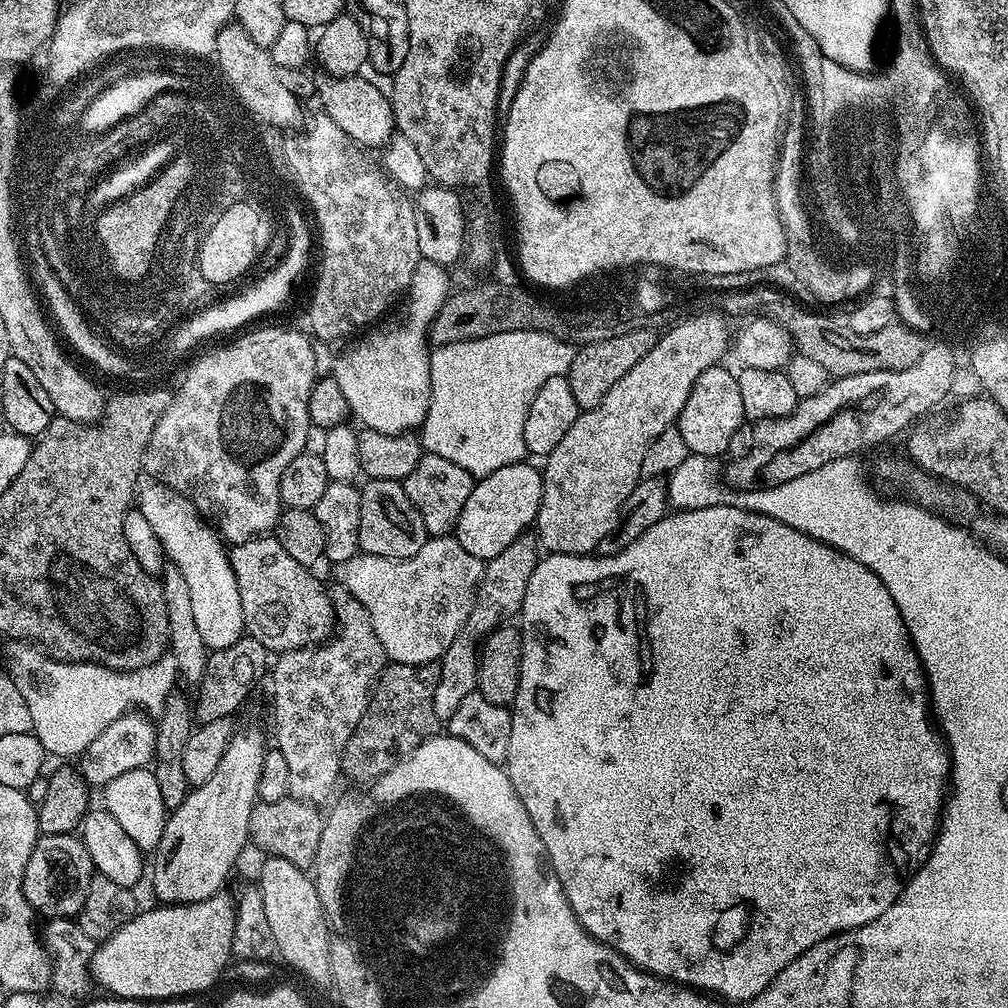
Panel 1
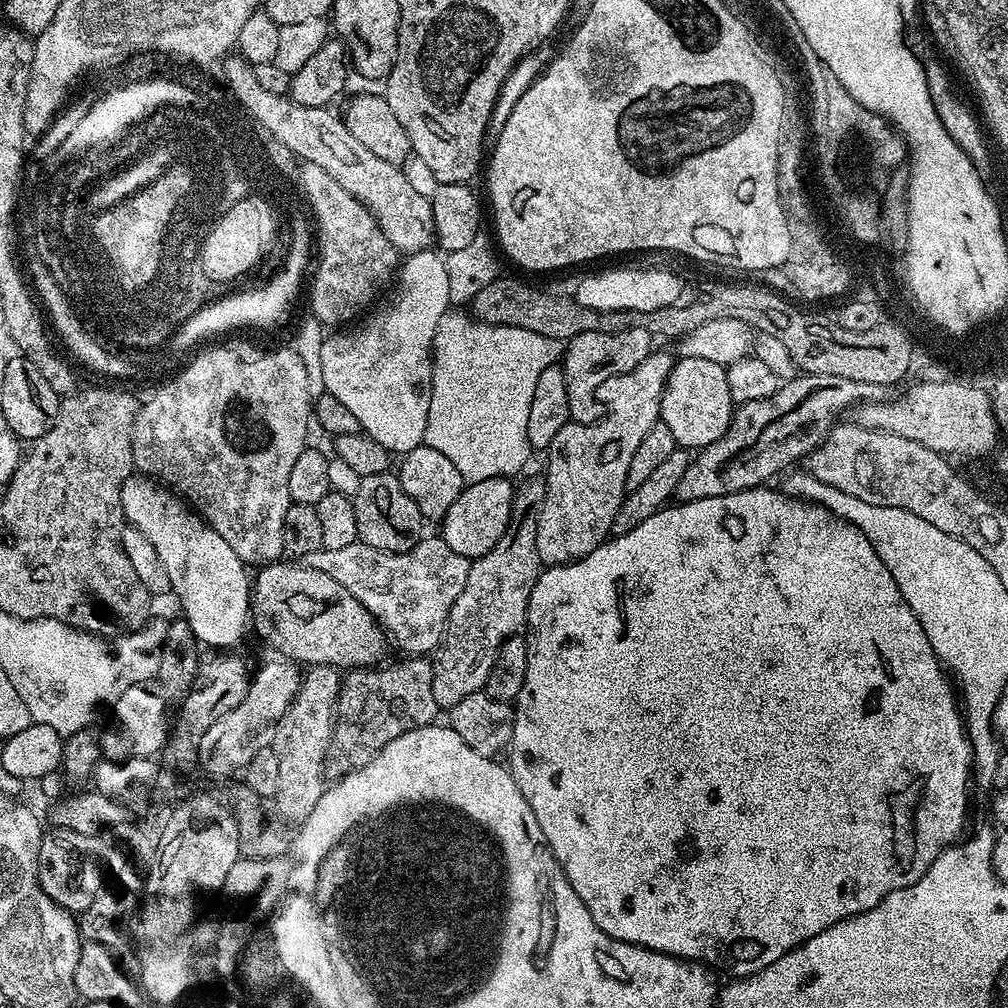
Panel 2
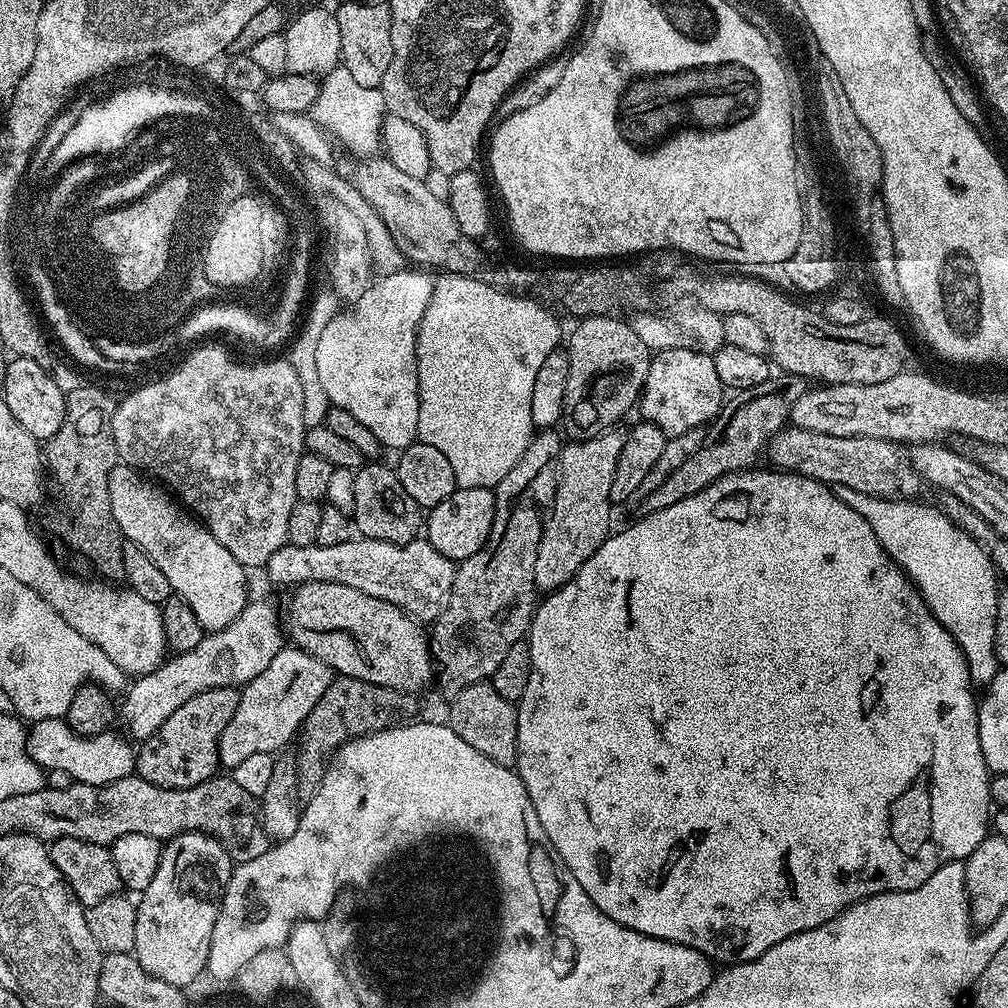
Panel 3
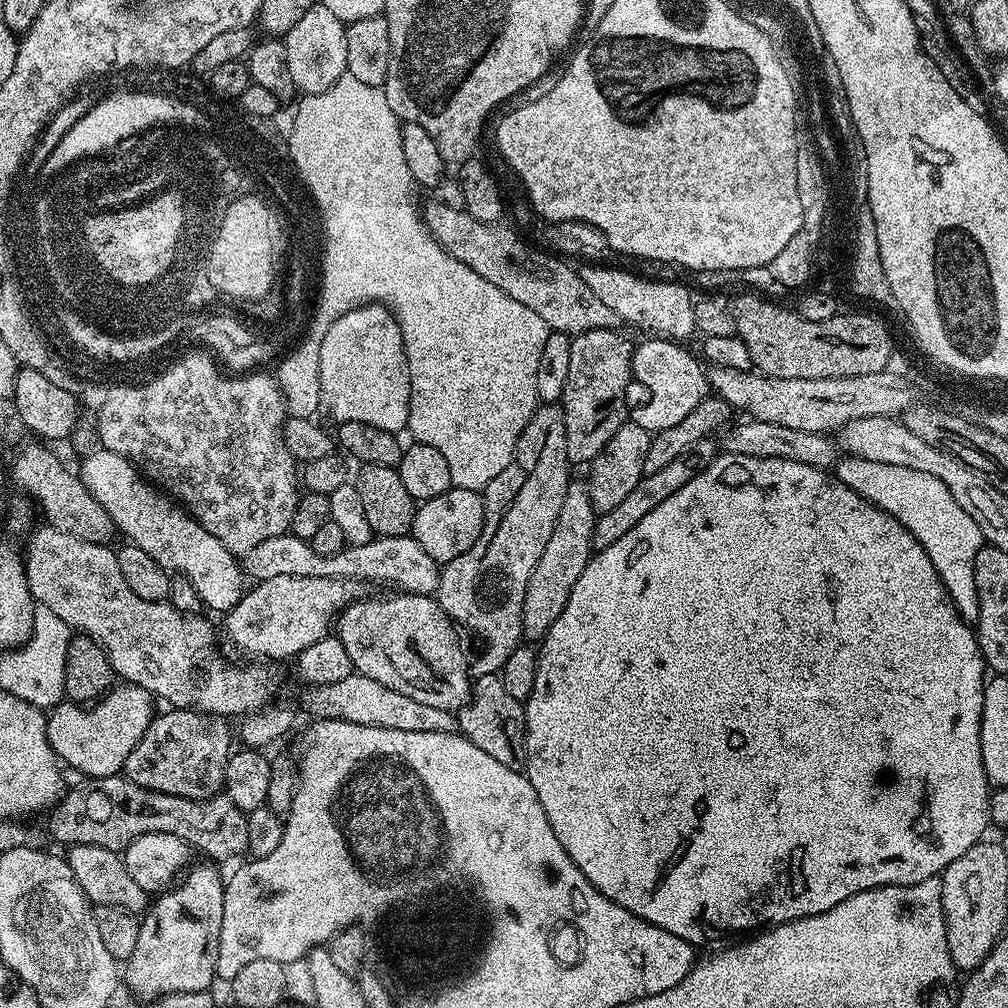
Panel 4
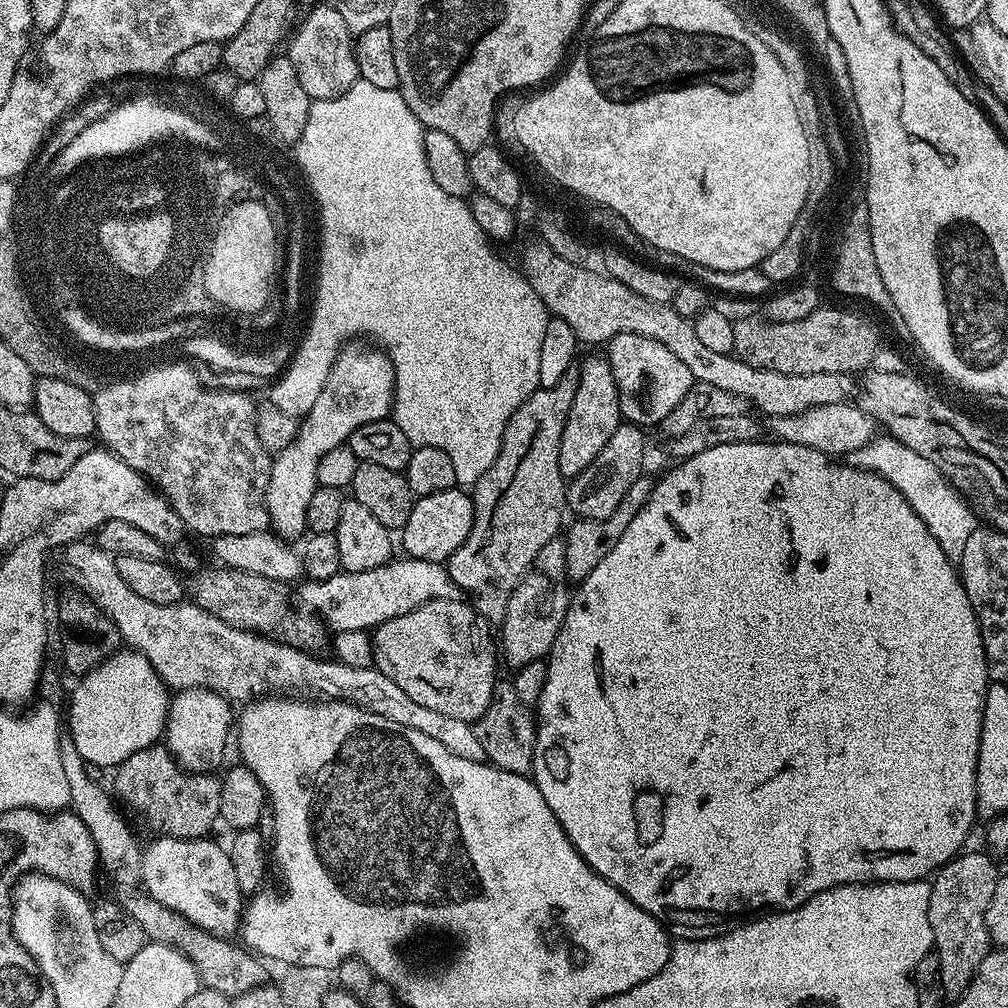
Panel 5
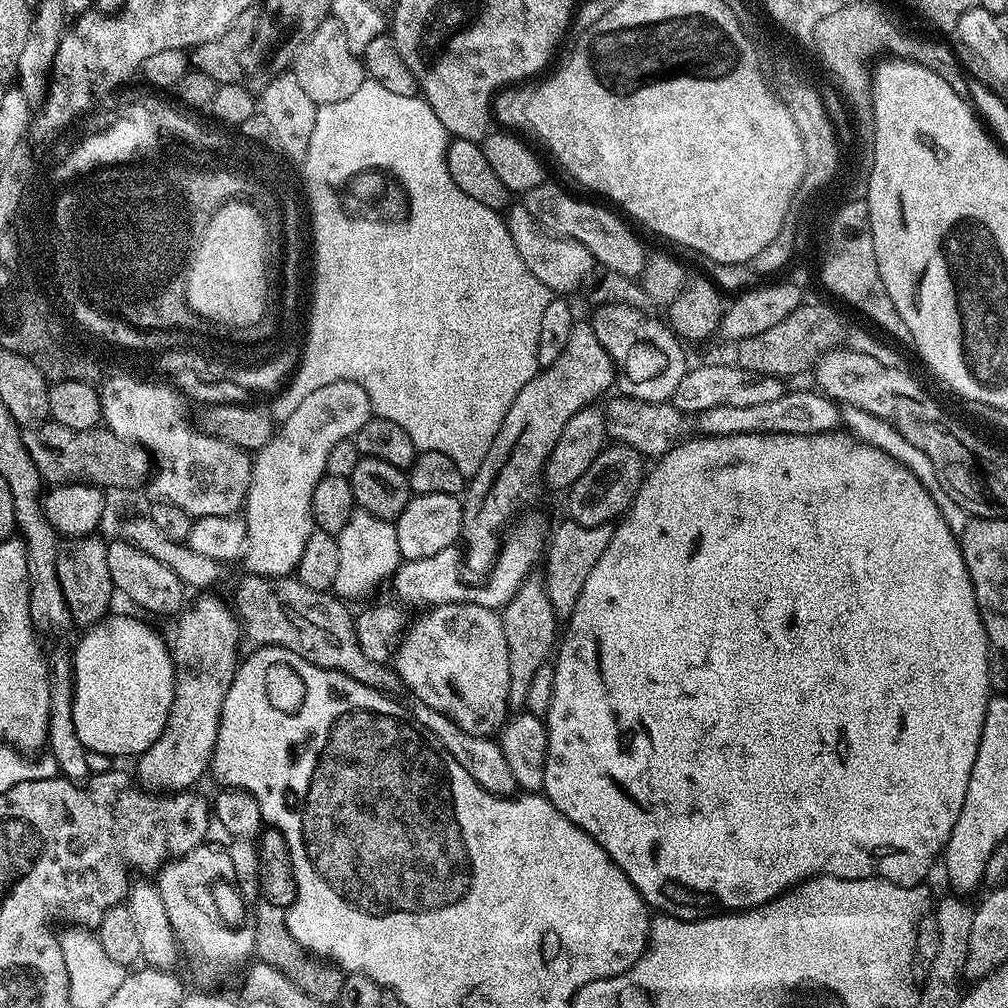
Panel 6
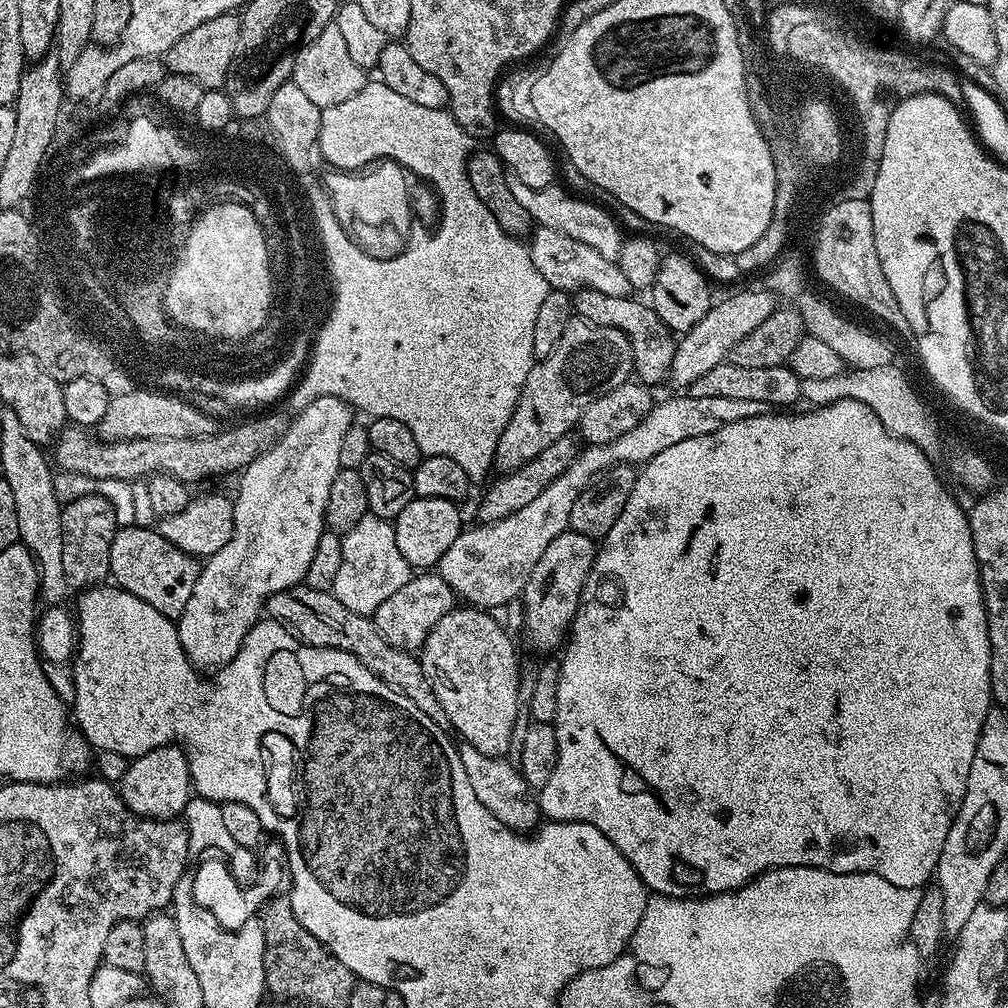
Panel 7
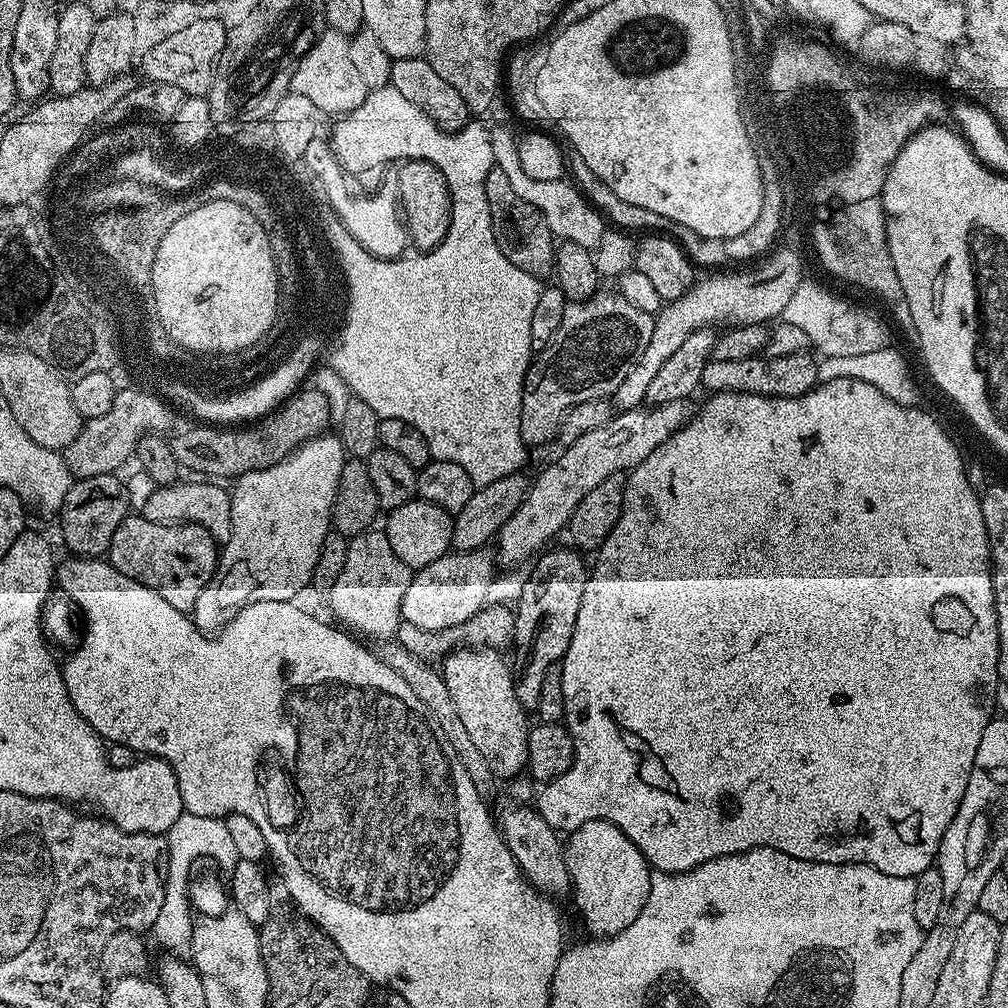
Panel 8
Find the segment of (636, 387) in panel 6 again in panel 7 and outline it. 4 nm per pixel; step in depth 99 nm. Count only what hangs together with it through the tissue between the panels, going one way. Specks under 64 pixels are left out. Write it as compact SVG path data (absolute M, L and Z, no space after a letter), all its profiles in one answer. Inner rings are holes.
M582 288L572 296L572 306L579 319L588 320L598 326L617 328L627 334L628 341L632 344L634 376L639 383L645 386L665 383L674 362L677 337L660 321L658 314L650 306L640 309L631 302L629 297L614 298L588 288Z

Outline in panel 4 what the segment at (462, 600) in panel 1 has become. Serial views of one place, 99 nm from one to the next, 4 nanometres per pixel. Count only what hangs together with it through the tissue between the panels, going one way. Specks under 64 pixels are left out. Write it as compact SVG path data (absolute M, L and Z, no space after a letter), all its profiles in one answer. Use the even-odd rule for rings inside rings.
M285 534L266 538L254 546L254 550L243 553L243 575L259 582L266 578L278 578L278 574L290 574L310 578L311 576L333 576L343 580L373 580L376 584L397 584L397 589L414 596L427 596L435 593L440 581L441 565L437 564L410 534L406 536L376 536L365 544L348 544L338 554L323 556L314 554L311 543Z

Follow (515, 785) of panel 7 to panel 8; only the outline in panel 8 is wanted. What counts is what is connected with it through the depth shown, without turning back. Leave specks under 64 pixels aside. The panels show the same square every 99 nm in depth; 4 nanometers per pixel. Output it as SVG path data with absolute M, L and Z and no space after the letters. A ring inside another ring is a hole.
M504 804L498 812L498 827L510 854L518 862L521 872L533 888L553 897L560 898L570 888L568 861L561 837L549 826L546 818L535 807L524 804Z

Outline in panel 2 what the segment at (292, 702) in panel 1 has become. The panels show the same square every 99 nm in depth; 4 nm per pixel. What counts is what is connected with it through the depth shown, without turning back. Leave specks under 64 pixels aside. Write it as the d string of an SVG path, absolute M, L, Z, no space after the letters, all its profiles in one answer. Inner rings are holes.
M328 664L309 667L303 673L300 693L290 706L278 728L274 747L278 754L279 781L278 794L274 804L285 821L303 822L318 806L318 798L326 790L324 759L330 746L332 731L336 722L336 703L342 683L341 669Z

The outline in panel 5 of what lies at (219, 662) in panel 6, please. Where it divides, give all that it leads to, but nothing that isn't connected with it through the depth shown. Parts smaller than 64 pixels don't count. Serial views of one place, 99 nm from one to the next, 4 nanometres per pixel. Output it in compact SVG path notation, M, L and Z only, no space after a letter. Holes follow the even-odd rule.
M181 688L171 697L168 705L168 720L162 733L163 743L169 754L178 761L188 772L211 773L224 760L224 751L230 744L230 733L234 728L233 705L224 696L219 696L209 688Z

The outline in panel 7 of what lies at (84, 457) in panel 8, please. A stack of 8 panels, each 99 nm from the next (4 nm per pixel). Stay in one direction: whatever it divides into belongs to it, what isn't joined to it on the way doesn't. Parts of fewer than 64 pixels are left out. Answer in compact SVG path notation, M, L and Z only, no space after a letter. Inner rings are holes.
M153 390L149 395L112 396L98 425L99 439L111 442L138 438L198 438L208 437L218 430L218 424L210 415L184 400L187 399L166 395L160 390Z

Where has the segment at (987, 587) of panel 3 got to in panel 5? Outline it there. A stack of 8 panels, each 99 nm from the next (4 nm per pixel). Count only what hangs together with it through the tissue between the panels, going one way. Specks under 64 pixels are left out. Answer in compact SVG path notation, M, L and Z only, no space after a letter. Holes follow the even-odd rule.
M874 438L857 452L851 452L846 462L851 468L860 468L863 472L873 472L886 478L906 498L906 502L926 522L930 534L938 538L942 550L950 558L959 558L970 534L978 527L978 520L974 513L968 509L968 504L948 485L949 477L941 468L928 463L910 446L891 438Z

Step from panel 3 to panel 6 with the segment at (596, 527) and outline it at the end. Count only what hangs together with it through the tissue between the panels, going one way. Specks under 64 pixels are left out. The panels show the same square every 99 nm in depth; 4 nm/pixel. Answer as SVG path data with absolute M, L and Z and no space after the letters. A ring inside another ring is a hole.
M533 574L514 594L514 598L502 609L504 629L506 630L506 650L510 654L510 694L508 707L512 710L526 709L526 694L530 691L530 681L538 666L549 663L553 659L554 649L558 644L558 617L554 606L550 602L548 587L544 584L544 577Z

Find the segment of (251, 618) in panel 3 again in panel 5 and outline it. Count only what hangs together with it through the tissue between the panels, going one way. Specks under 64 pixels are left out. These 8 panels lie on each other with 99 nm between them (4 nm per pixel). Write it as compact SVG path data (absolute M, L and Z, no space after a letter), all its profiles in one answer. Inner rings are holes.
M393 558L374 570L346 572L341 570L334 578L325 580L305 579L299 585L300 600L309 613L323 620L333 633L346 630L374 630L390 618L410 614L418 606L431 600L458 600L460 588L448 577L443 563L435 564L411 558ZM304 584L304 585L303 585Z

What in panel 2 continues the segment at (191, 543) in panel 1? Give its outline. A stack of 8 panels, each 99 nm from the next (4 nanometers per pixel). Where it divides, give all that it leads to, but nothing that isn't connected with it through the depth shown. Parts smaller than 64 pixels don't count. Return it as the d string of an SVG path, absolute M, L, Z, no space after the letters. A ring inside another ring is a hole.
M133 474L126 478L122 486L122 510L125 521L137 528L148 538L158 552L158 556L166 567L170 577L173 595L178 598L191 630L196 639L205 647L224 648L234 645L242 636L245 626L249 625L251 613L251 581L247 576L247 567L234 550L227 545L217 531L197 518L195 513L180 500L171 489L157 484L143 474Z

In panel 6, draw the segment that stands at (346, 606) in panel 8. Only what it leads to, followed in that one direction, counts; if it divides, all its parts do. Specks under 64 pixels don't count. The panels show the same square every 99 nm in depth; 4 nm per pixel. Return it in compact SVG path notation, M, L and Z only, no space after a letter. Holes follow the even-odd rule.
M363 510L352 513L350 522L335 533L338 542L338 578L334 578L337 597L353 602L359 596L368 596L379 584L387 585L400 569L402 557L398 550L398 534L393 521L383 520Z

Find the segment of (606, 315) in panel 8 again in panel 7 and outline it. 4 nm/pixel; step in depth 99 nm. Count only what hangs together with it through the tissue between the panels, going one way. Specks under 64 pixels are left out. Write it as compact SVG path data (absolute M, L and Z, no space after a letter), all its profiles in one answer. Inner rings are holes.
M573 318L562 330L558 346L542 361L533 363L530 374L520 391L514 414L498 438L495 467L501 473L513 472L526 462L538 458L546 446L569 435L579 425L580 415L602 394L629 383L633 375L632 344L628 336L617 328L592 324Z

